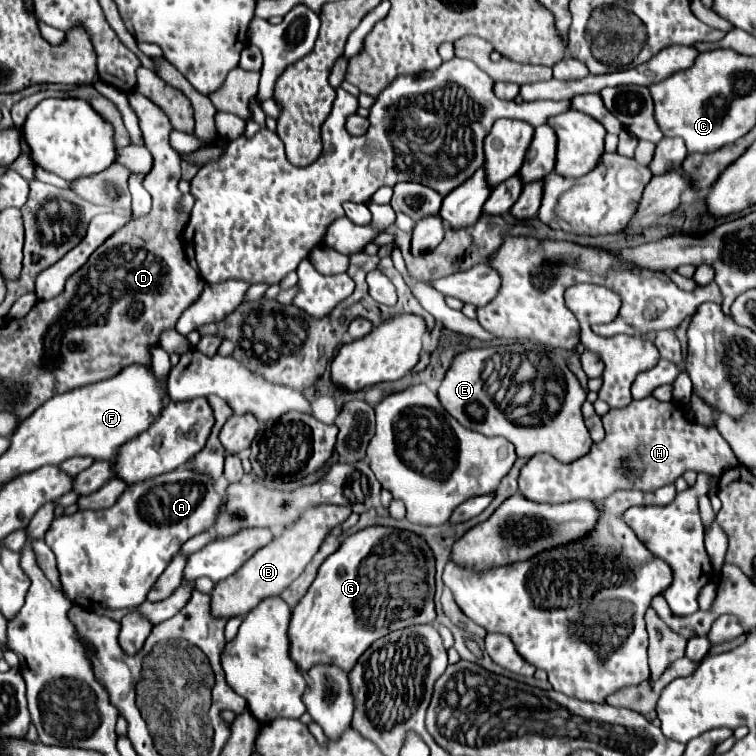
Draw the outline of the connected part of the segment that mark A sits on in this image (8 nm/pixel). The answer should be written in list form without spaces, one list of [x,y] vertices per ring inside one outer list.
[[[177,468],[167,474],[149,478],[147,482],[129,486],[111,508],[59,514],[45,532],[45,542],[57,556],[59,580],[65,596],[85,610],[97,608],[131,610],[141,606],[147,600],[149,590],[163,574],[171,558],[181,550],[181,546],[195,534],[215,524],[215,516],[223,508],[225,500],[227,496],[217,490],[215,482],[207,478],[207,474],[197,474],[191,468]]]

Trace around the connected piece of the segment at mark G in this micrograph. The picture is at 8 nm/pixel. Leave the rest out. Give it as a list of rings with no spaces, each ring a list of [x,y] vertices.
[[[391,526],[361,528],[321,564],[305,598],[293,608],[291,656],[303,674],[317,662],[337,664],[349,672],[359,656],[389,630],[431,624],[435,620],[433,594],[435,556],[419,534]]]

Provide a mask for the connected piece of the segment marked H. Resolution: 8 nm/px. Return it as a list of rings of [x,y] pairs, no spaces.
[[[653,396],[643,400],[633,400],[627,408],[621,410],[609,410],[601,420],[605,426],[605,438],[591,446],[589,454],[583,458],[577,458],[571,464],[561,464],[549,454],[535,454],[521,470],[519,476],[519,492],[525,494],[525,498],[535,502],[569,502],[569,500],[591,500],[601,502],[607,496],[611,496],[615,490],[643,490],[643,492],[655,492],[661,486],[673,484],[679,476],[683,476],[685,470],[695,472],[709,472],[713,476],[721,476],[723,470],[729,470],[731,466],[737,466],[737,458],[727,446],[725,438],[719,434],[715,426],[699,426],[697,422],[689,420],[683,404],[677,402],[659,402]]]

